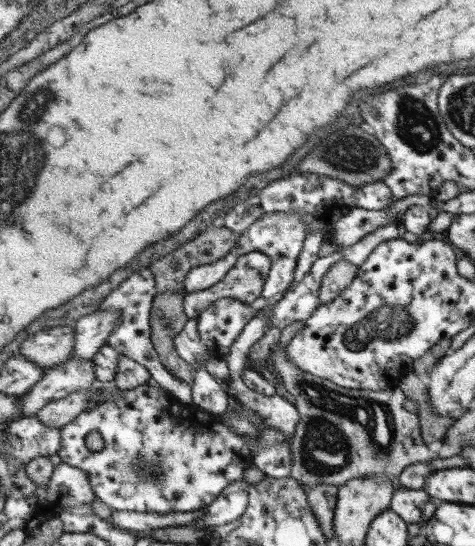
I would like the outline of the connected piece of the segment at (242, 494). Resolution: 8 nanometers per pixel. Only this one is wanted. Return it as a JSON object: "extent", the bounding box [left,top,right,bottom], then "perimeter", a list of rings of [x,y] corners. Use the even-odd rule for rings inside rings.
{"extent":[194,479,250,530],"perimeter":[[[246,479],[230,484],[215,502],[206,506],[207,513],[194,522],[197,530],[221,526],[245,515],[250,501],[249,490],[250,484]]]}

